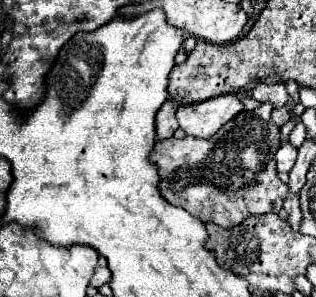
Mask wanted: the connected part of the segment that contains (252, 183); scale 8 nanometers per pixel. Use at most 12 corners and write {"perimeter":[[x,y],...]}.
{"perimeter":[[261,103],[213,137],[161,139],[159,189],[203,223],[279,213]]}

